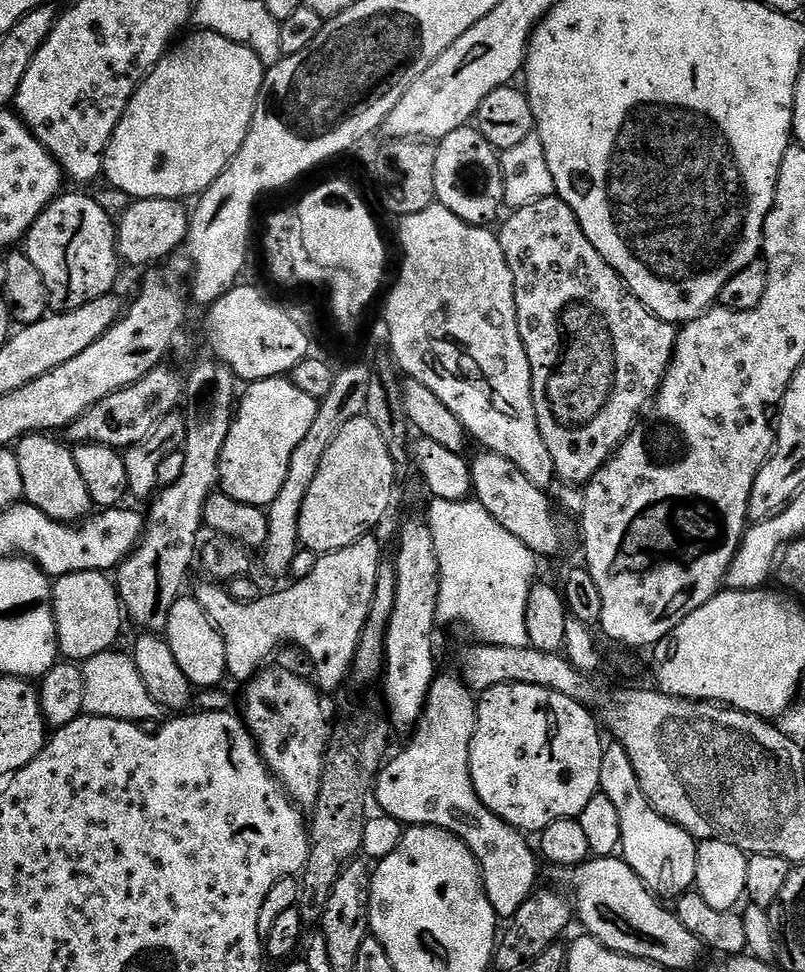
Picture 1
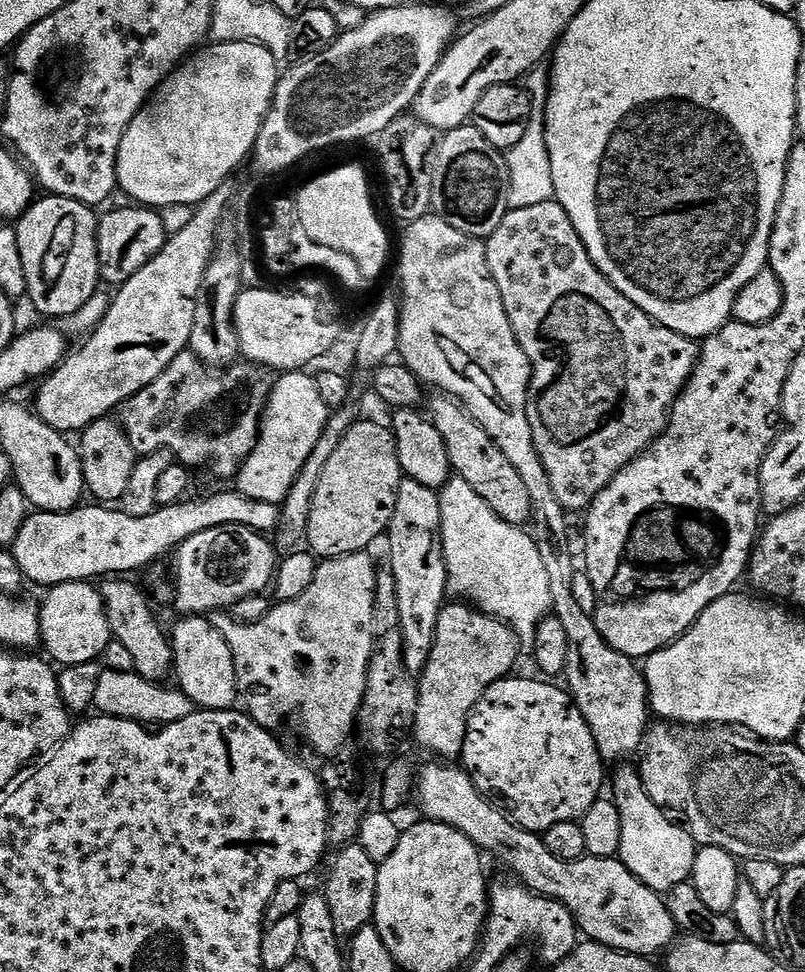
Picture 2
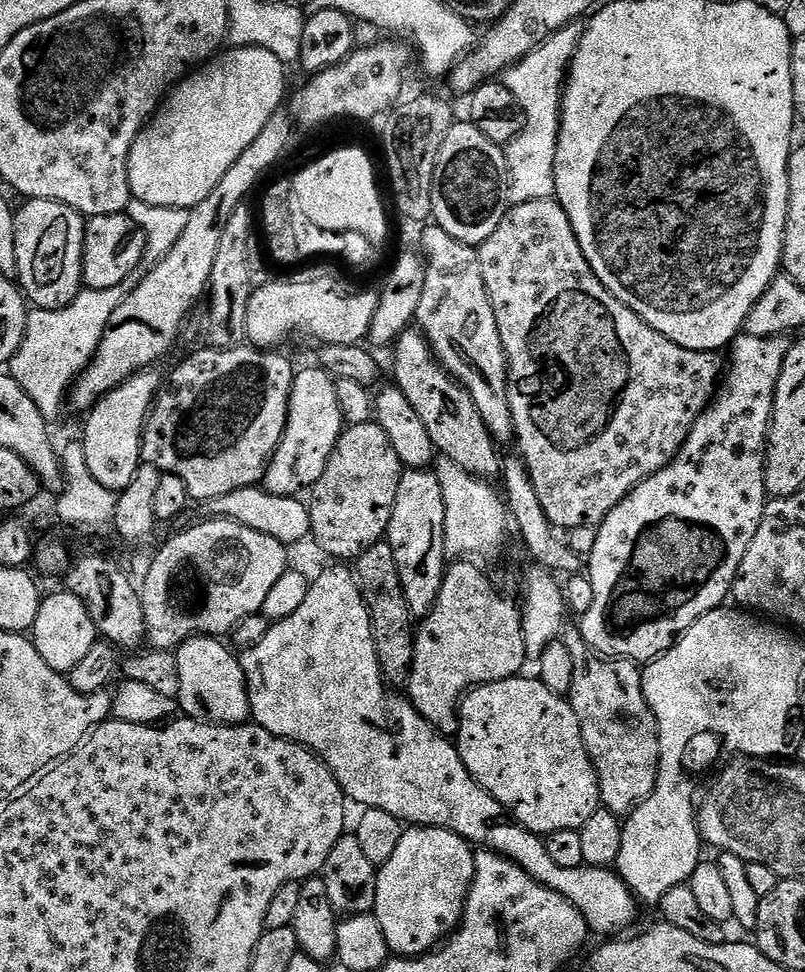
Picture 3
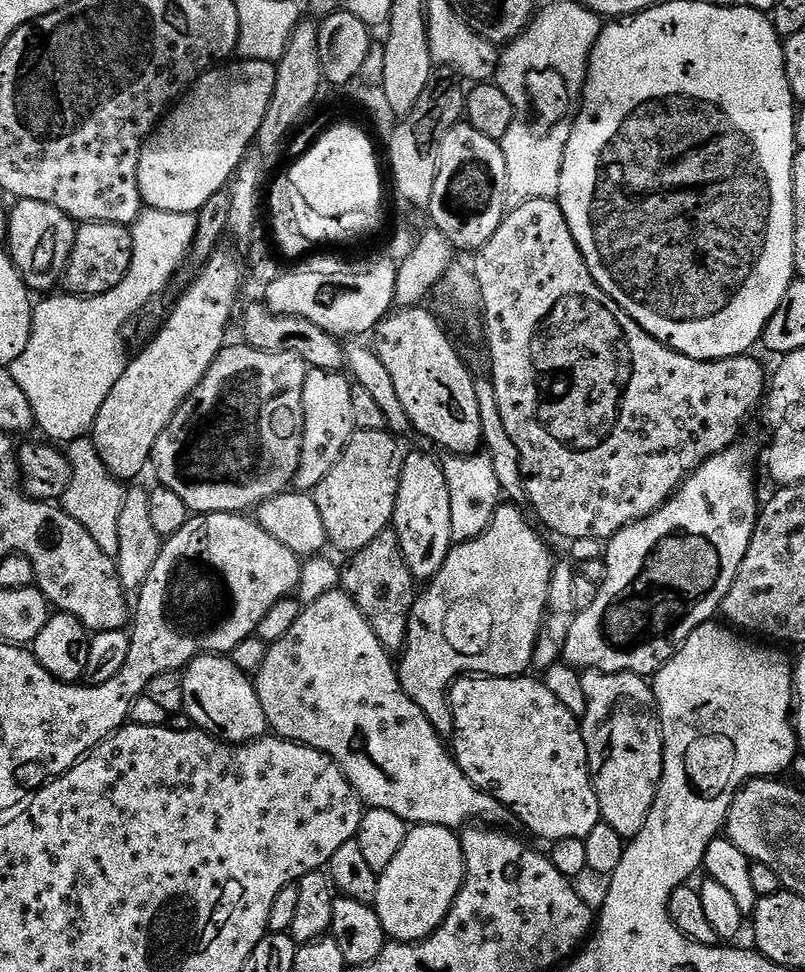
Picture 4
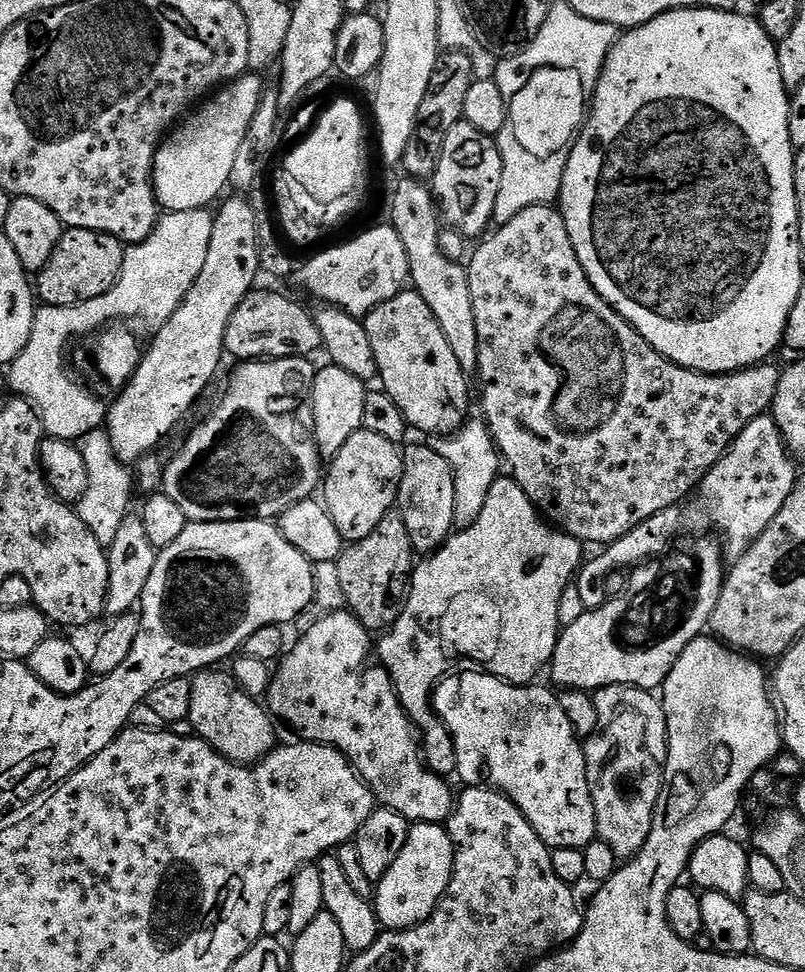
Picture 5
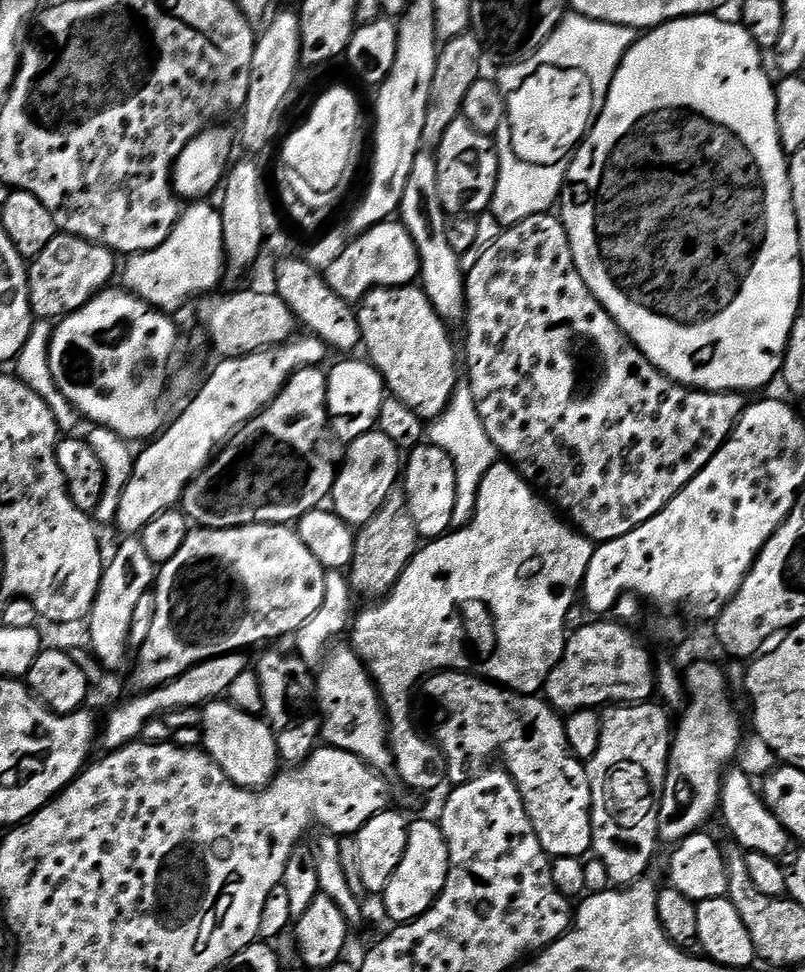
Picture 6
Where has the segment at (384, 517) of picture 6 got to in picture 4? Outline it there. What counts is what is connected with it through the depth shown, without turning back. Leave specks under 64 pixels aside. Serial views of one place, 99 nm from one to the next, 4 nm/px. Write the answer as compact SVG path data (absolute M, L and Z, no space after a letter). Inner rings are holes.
M389 530L378 534L378 538L374 538L374 542L370 542L370 546L351 553L347 560L348 565L340 568L340 584L343 591L348 593L349 598L358 606L358 610L362 610L366 622L370 622L378 642L382 642L384 649L389 654L399 653L403 649L405 638L408 637L408 619L412 613L414 581L408 573L404 555L400 552L400 543L395 531Z

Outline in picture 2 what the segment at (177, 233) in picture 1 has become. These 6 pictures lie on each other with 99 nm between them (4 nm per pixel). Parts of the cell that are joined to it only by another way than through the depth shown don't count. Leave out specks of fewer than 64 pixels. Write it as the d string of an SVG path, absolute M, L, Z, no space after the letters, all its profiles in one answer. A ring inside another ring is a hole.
M147 206L128 207L132 208L116 208L105 216L101 215L96 226L100 279L105 285L122 285L134 274L138 274L138 270L146 266L146 262L160 253L170 235L159 211Z

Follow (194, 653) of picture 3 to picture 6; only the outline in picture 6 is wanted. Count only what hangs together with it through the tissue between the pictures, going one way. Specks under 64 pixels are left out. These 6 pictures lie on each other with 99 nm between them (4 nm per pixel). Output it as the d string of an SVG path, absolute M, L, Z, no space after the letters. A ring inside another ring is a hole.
M228 698L209 700L203 705L200 728L204 732L203 751L240 788L259 790L276 779L282 768L276 736L267 719L244 712Z

